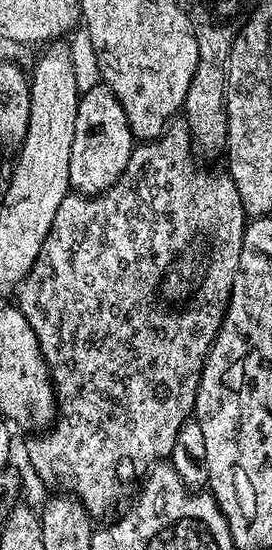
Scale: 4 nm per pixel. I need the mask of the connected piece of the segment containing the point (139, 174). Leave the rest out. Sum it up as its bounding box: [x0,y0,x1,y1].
[17,121,249,521]

